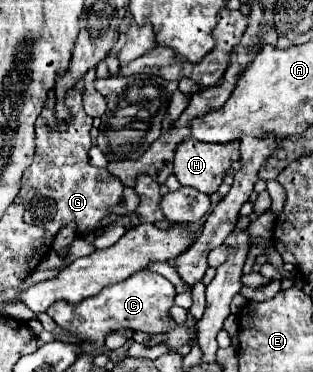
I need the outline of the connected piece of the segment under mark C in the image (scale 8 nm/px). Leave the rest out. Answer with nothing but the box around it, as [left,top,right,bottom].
[47,270,177,346]

